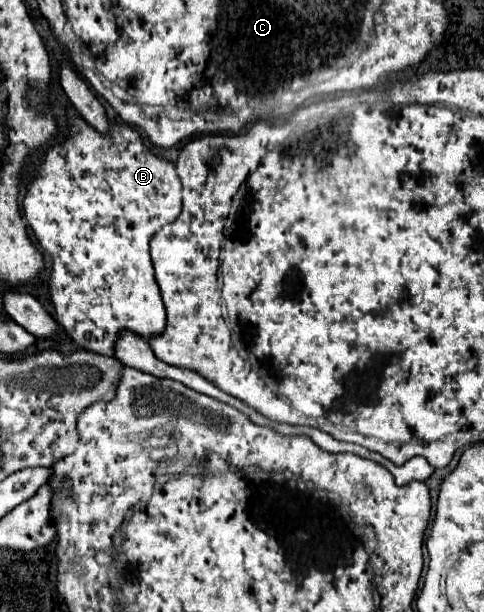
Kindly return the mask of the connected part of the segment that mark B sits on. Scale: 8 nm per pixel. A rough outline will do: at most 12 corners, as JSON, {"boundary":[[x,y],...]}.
{"boundary":[[69,110],[23,216],[63,330],[115,356],[167,326],[149,242],[175,166]]}

